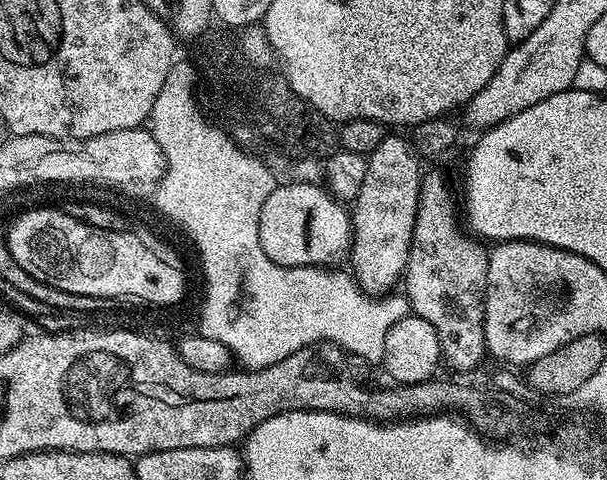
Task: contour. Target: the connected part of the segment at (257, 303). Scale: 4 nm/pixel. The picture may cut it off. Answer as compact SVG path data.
M263 252L262 254L205 254L205 258L200 262L204 264L204 266L208 267L209 271L209 300L208 307L205 309L205 317L199 320L199 330L200 333L205 334L211 340L219 340L219 344L223 344L230 352L233 354L234 359L239 363L242 362L242 367L248 368L249 370L262 370L265 366L273 366L279 360L283 360L287 356L291 356L291 352L299 352L299 348L307 348L311 344L315 344L316 342L333 342L335 345L341 347L342 350L348 352L349 354L358 354L359 356L363 356L369 362L374 364L381 364L385 361L385 345L387 344L387 332L391 332L391 328L395 324L399 324L399 320L403 320L404 318L410 317L411 311L409 308L409 300L405 297L404 293L401 292L390 292L381 297L373 297L368 294L362 293L360 287L356 282L353 281L352 273L346 272L345 274L341 271L341 268L322 268L320 266L280 266L279 264L275 264L272 260L267 256L267 252Z

